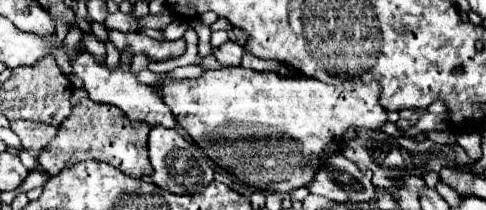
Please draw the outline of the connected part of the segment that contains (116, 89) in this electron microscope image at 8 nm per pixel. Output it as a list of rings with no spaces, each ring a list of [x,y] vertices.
[[[81,52],[73,62],[73,72],[83,80],[83,88],[89,92],[89,98],[93,102],[99,102],[99,104],[105,102],[105,104],[117,106],[129,116],[129,120],[143,120],[151,126],[161,124],[165,128],[177,128],[177,120],[173,120],[173,114],[169,112],[169,108],[161,104],[161,98],[157,96],[155,88],[139,84],[137,78],[129,72],[129,62],[123,62],[119,70],[109,70],[107,66],[99,66],[93,54]]]

